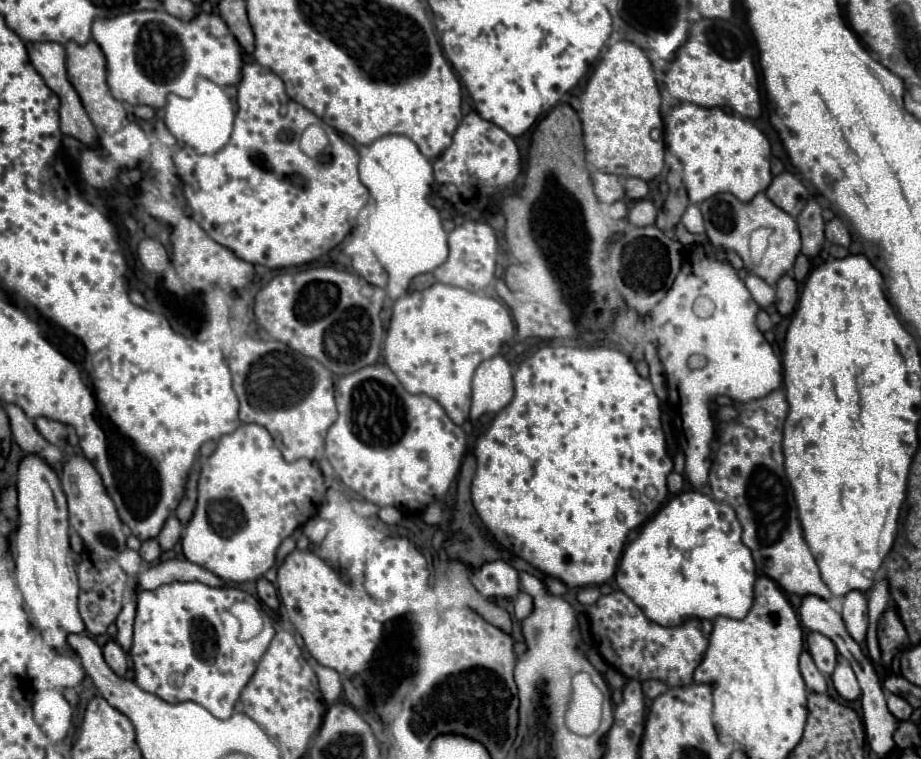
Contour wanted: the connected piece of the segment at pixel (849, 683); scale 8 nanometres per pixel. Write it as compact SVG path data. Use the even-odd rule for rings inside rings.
M843 660L835 666L835 672L833 672L833 686L835 690L839 692L839 696L847 702L853 702L859 698L861 694L861 688L859 688L859 682L857 682L857 676L853 672L853 668Z

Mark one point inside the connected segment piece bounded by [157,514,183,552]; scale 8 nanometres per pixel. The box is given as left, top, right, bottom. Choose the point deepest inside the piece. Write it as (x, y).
(171, 531)

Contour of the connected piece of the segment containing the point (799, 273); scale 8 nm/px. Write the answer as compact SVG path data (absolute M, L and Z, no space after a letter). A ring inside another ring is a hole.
M799 254L797 262L795 262L795 268L793 268L793 278L801 284L801 282L805 282L807 274L809 274L809 260L803 254Z

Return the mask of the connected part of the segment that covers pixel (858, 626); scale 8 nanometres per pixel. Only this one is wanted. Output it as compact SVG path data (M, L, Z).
M849 592L843 598L843 612L841 618L847 626L847 632L851 634L851 638L859 644L865 642L867 636L867 594L863 592Z

